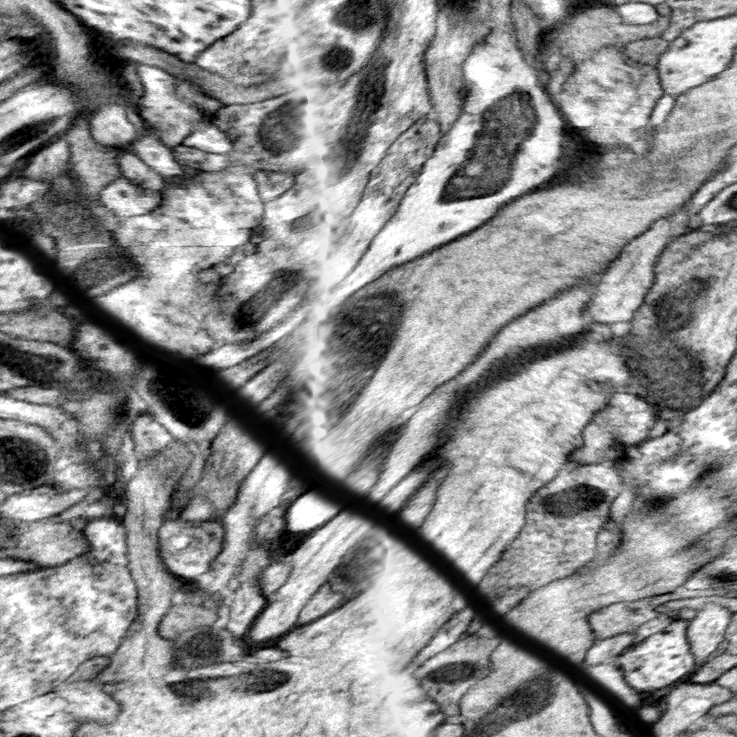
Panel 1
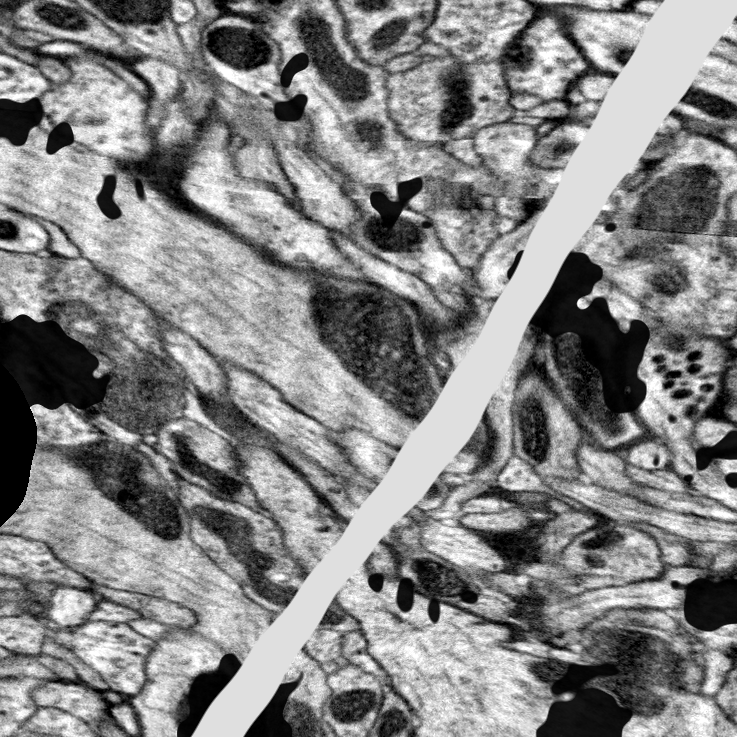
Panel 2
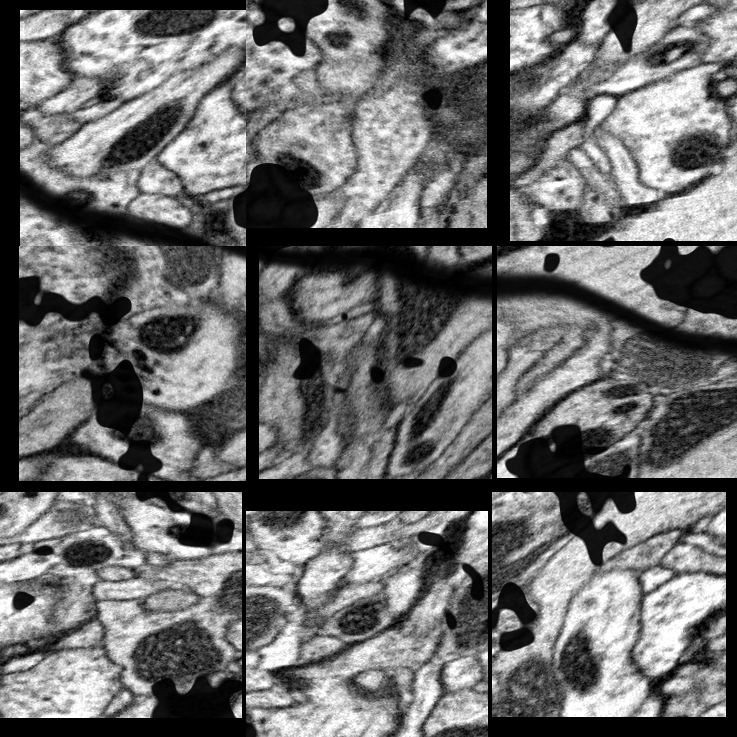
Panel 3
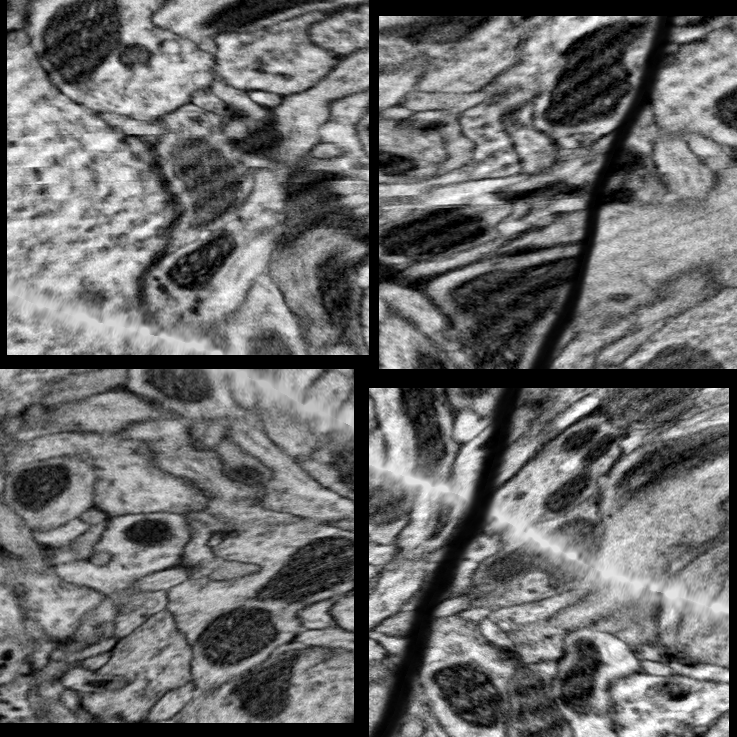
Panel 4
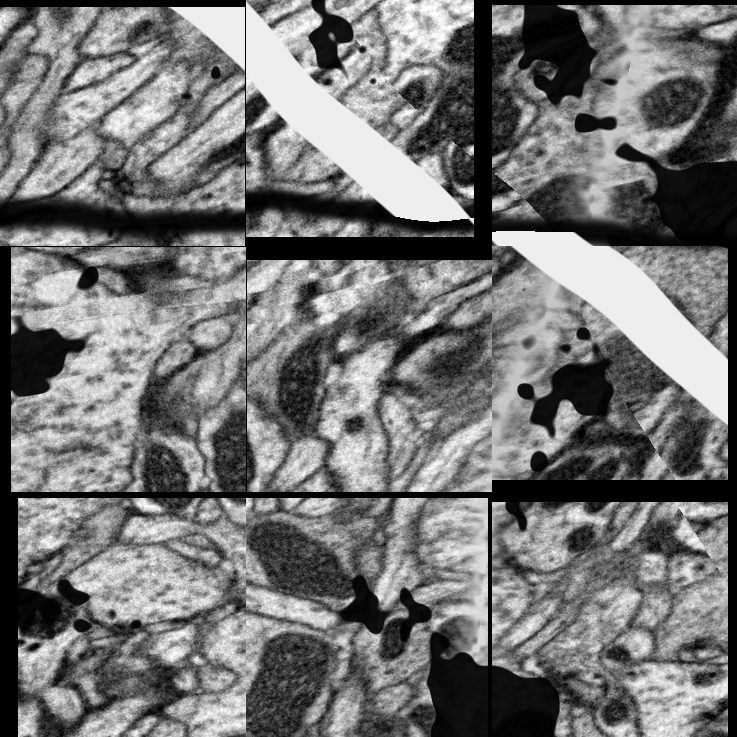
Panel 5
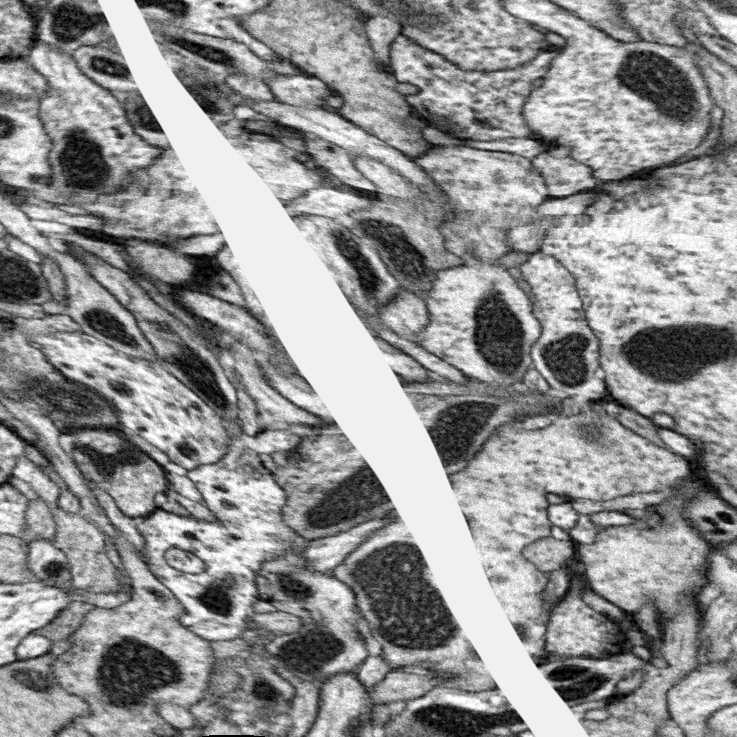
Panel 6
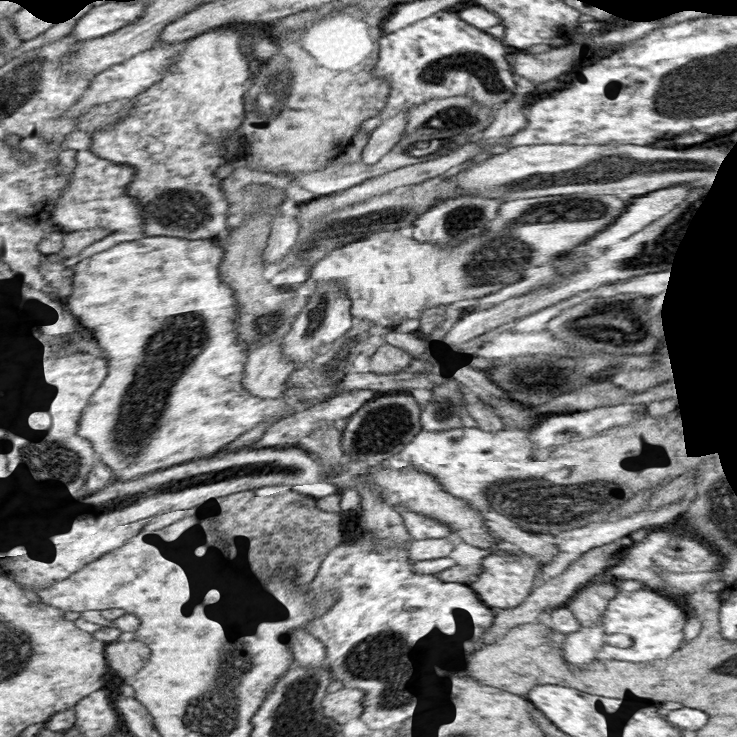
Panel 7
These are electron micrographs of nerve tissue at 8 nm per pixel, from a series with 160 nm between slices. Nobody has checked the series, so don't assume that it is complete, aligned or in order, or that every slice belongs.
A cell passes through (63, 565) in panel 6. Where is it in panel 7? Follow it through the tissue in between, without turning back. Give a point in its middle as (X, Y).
(580, 648)

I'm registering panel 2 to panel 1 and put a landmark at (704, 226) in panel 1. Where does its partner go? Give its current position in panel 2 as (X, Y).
(57, 254)

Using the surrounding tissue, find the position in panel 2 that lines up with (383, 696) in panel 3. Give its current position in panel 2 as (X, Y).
(407, 644)

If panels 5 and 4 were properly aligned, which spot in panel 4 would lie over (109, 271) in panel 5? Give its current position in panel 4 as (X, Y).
(151, 140)

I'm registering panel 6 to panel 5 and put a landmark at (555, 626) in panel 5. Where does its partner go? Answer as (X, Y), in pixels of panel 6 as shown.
(121, 561)

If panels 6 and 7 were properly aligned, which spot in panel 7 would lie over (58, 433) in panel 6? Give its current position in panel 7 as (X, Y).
(573, 540)

